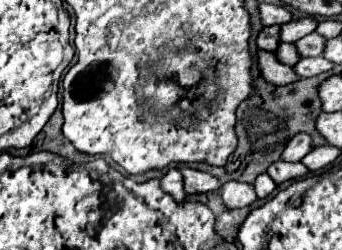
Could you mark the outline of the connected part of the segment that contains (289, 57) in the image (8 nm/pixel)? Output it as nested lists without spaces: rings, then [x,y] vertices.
[[[281,42],[281,46],[279,46],[275,56],[283,64],[297,64],[297,60],[301,58],[299,52],[297,52],[297,46],[295,44],[285,44],[285,42]]]

